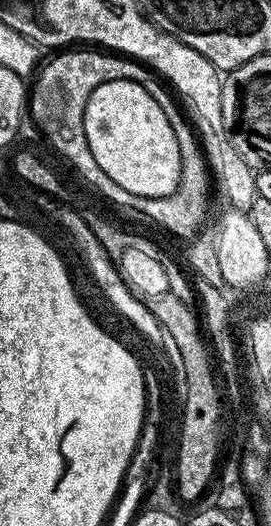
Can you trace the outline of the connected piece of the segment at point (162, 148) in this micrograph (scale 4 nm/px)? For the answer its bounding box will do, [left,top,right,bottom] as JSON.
[85,78,181,198]

